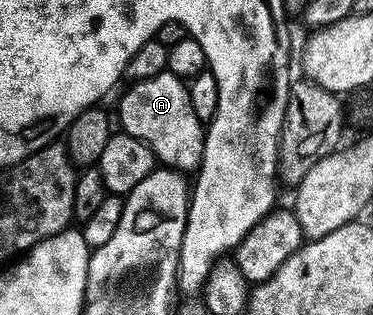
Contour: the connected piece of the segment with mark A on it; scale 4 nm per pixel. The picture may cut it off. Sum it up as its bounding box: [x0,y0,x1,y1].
[117,72,206,172]

